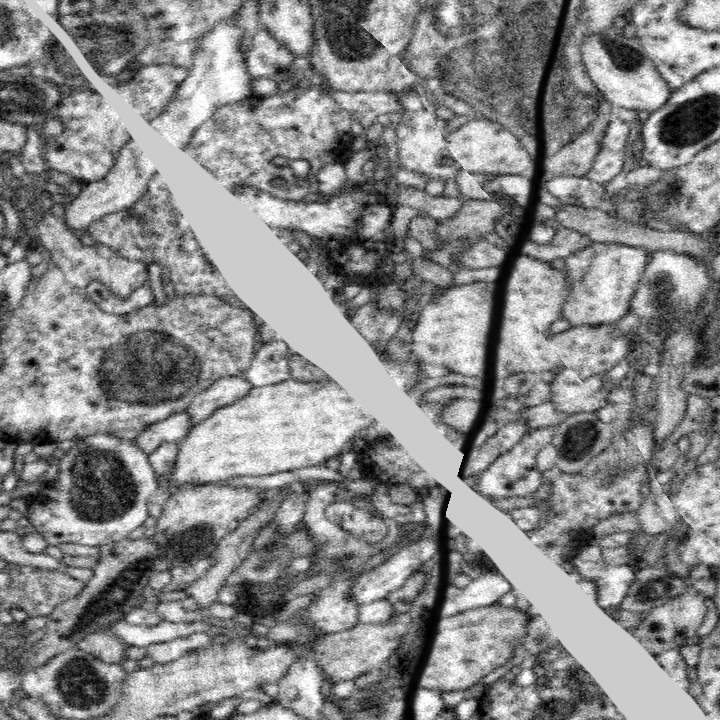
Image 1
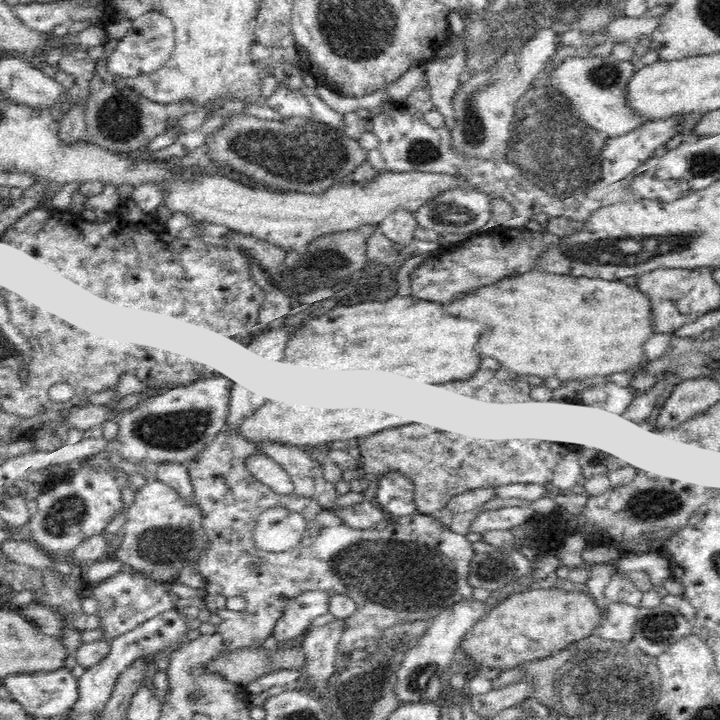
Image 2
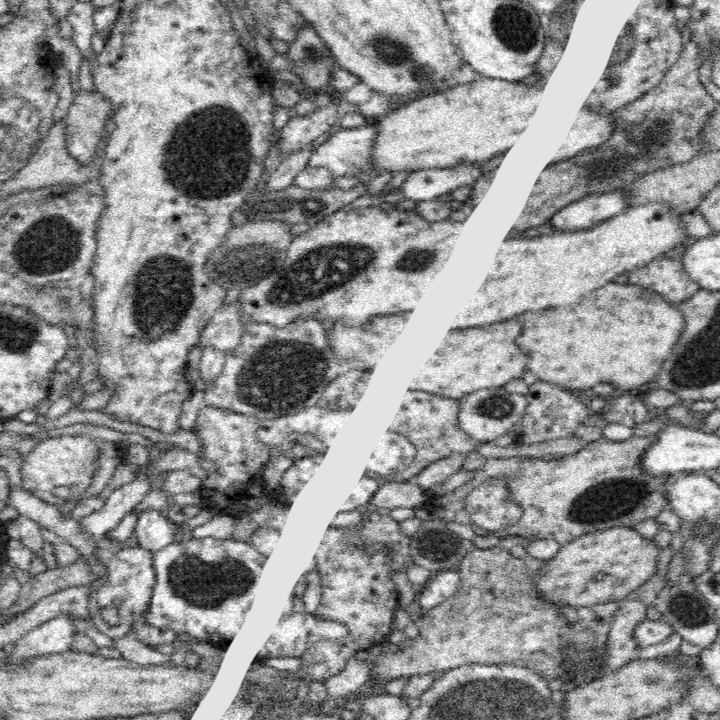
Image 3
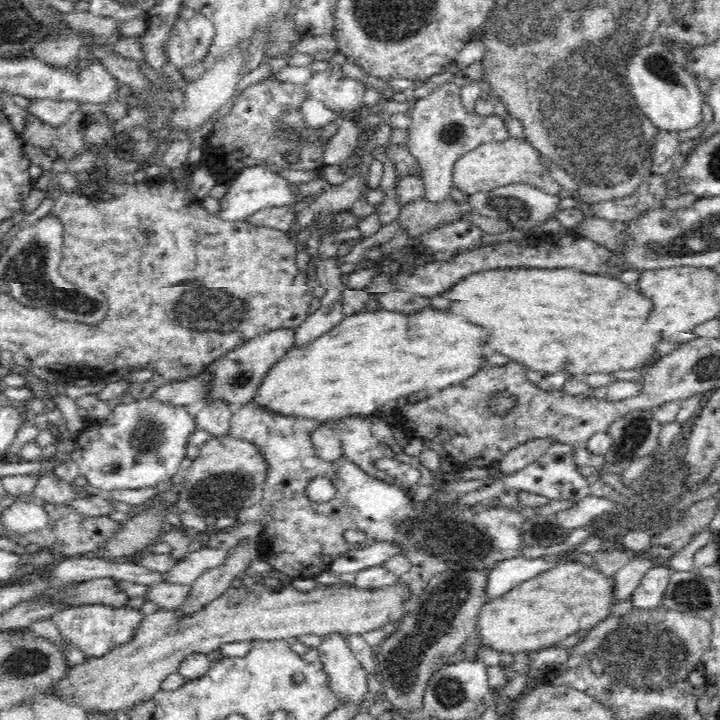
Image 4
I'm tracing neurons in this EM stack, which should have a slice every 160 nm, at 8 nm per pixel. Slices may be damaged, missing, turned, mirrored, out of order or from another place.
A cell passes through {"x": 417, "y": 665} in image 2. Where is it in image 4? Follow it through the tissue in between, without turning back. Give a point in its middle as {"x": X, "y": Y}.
{"x": 507, "y": 575}

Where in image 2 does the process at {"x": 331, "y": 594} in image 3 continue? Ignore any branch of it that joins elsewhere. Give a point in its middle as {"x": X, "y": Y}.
{"x": 412, "y": 570}

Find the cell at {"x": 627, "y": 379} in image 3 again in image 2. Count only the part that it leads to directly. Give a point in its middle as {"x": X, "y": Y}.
{"x": 544, "y": 325}

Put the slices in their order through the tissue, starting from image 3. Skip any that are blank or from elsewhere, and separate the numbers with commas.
3, 2, 4, 1

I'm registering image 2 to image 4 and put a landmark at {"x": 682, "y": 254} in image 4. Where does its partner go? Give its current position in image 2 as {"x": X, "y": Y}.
{"x": 672, "y": 256}

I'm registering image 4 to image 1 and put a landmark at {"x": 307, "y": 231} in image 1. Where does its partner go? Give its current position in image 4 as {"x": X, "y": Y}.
{"x": 314, "y": 212}

